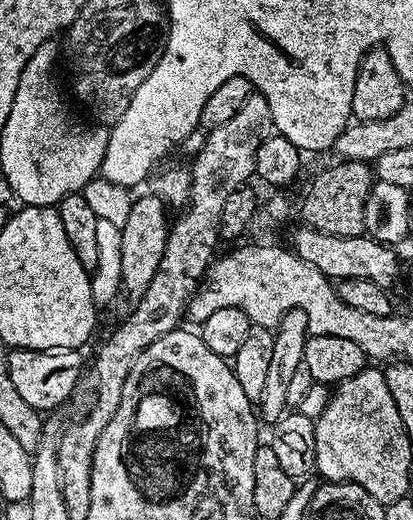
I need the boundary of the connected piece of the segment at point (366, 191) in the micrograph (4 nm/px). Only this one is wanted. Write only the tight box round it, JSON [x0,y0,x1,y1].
[300,160,374,237]

